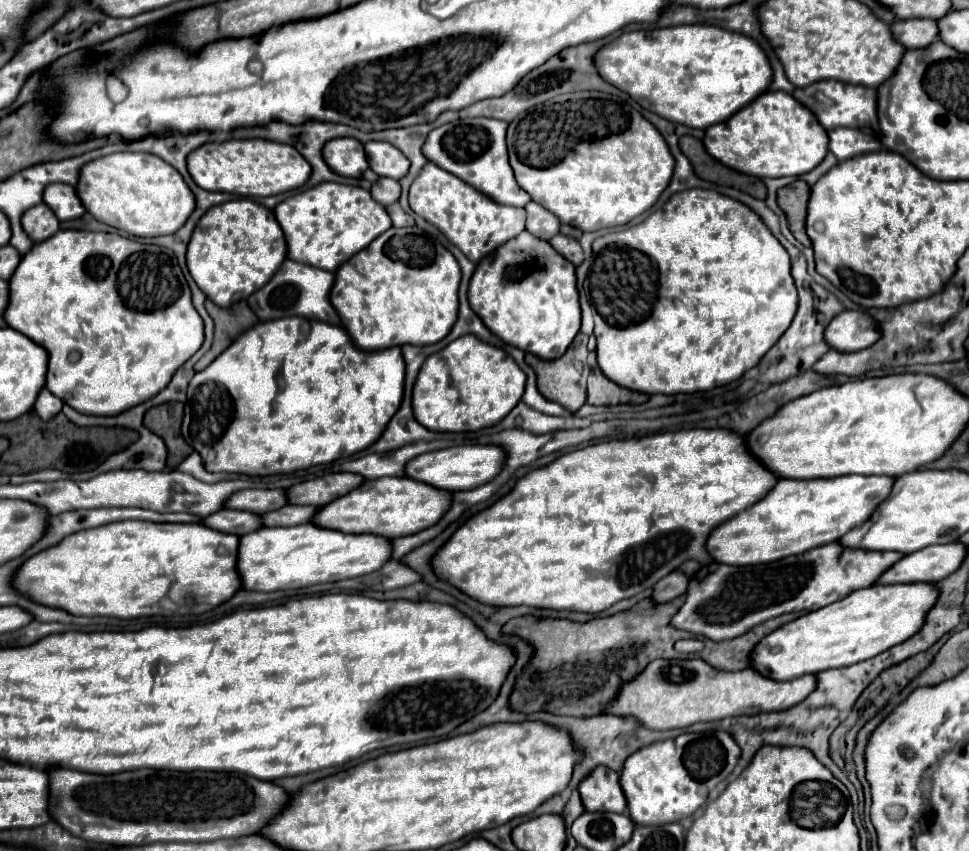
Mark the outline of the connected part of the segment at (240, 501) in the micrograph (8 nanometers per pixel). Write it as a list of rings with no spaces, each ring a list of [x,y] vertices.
[[[241,490],[227,500],[227,508],[235,510],[247,510],[255,514],[273,512],[275,508],[285,506],[289,500],[285,496],[285,490]]]

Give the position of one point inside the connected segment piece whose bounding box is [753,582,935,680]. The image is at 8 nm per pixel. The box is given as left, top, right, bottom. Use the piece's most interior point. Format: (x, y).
(869, 621)

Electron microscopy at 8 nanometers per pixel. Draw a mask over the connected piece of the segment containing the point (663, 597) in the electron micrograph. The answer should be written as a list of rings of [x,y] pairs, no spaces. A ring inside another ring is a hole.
[[[681,570],[671,572],[663,580],[659,580],[659,584],[655,584],[653,598],[657,602],[669,602],[669,600],[685,594],[687,592],[687,584],[689,584],[687,574],[683,574]]]

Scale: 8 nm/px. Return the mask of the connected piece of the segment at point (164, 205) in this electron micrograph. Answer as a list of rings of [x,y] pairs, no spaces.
[[[117,152],[87,162],[75,190],[83,200],[85,210],[89,210],[99,222],[133,236],[171,234],[179,230],[195,210],[195,196],[191,196],[181,174],[155,154]]]

